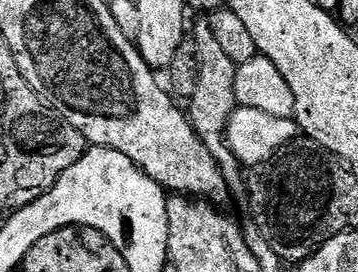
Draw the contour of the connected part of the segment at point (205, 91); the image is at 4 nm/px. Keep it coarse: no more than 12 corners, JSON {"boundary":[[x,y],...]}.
{"boundary":[[210,21],[195,26],[200,57],[191,127],[228,191],[248,197],[245,167],[227,143],[237,109],[237,64]]}

